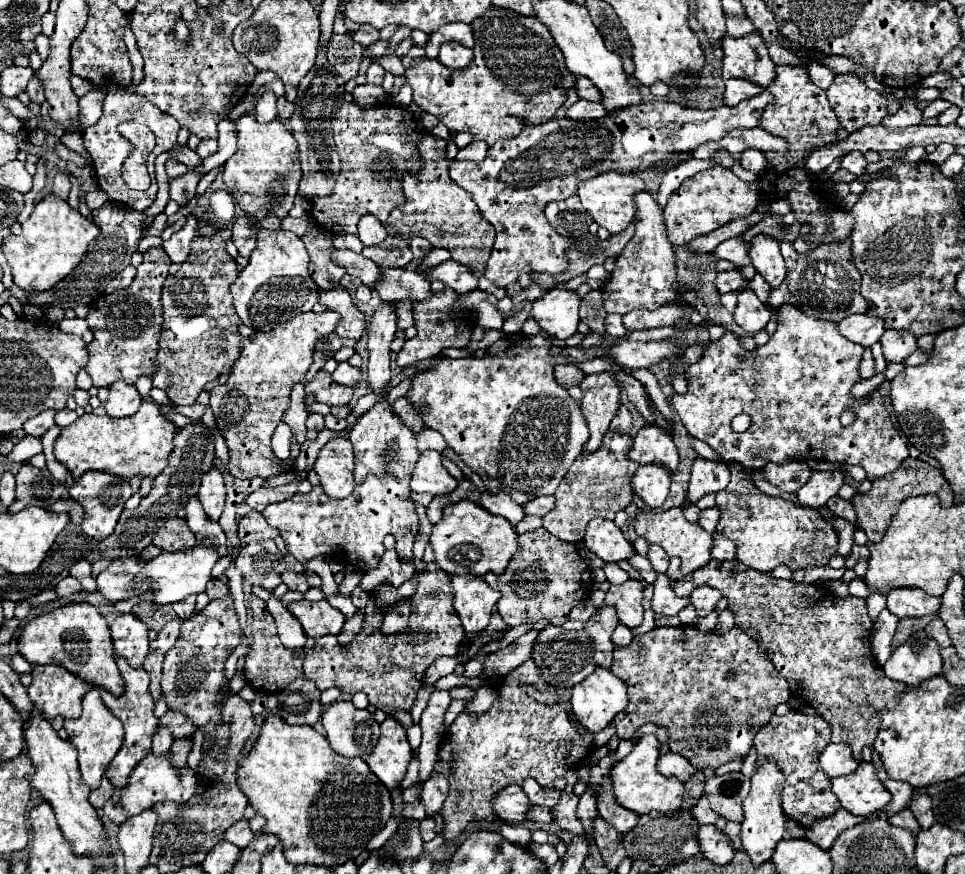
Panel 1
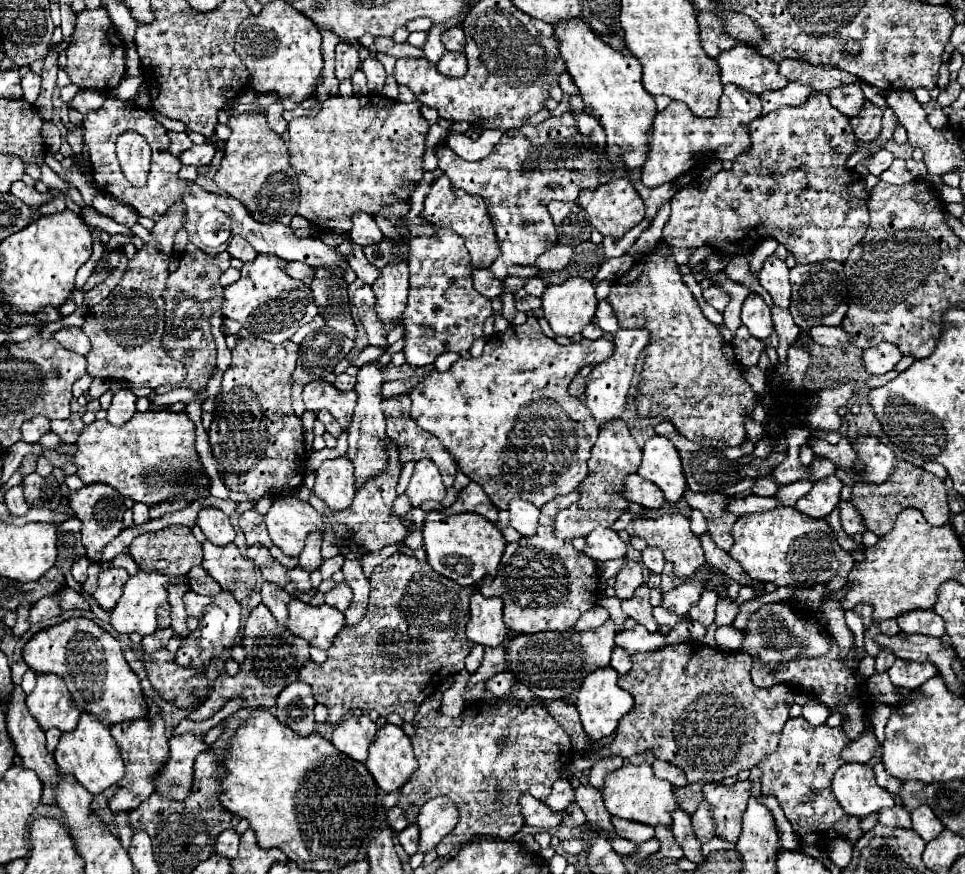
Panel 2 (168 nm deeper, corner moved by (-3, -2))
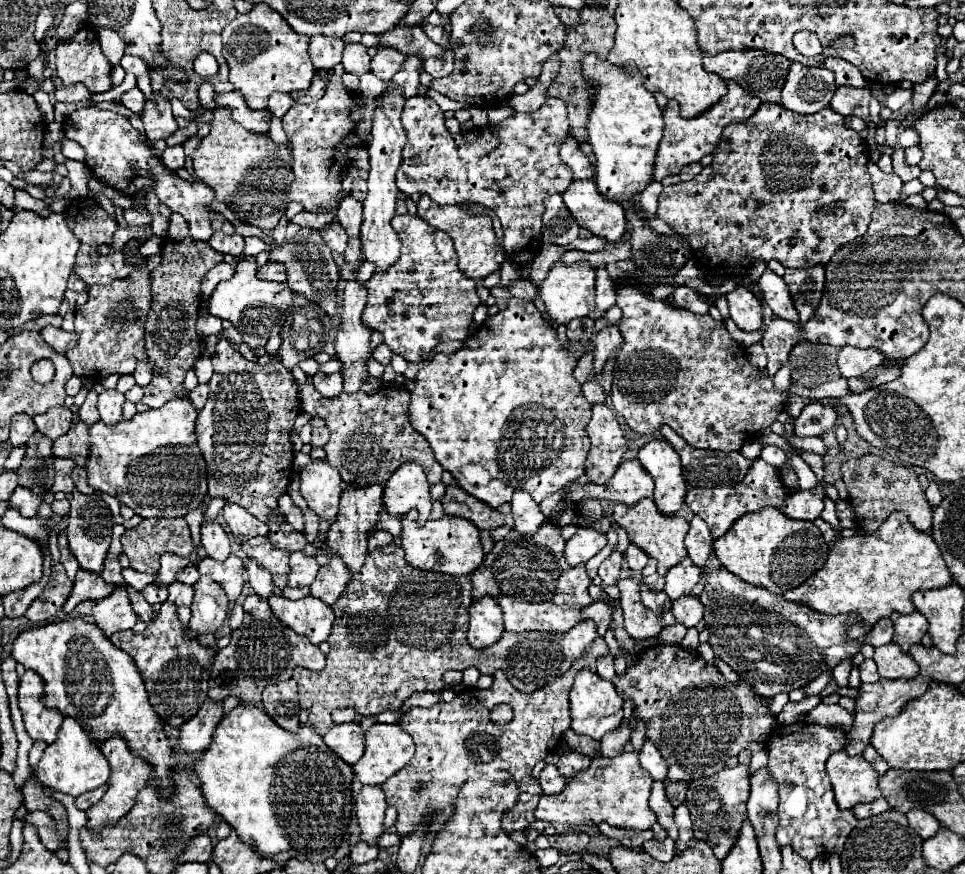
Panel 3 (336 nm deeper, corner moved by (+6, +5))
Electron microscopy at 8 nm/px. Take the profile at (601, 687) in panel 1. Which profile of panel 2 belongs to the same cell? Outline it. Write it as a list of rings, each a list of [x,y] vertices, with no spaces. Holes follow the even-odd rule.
[[[602,667],[596,669],[588,675],[588,679],[582,683],[580,691],[578,691],[578,713],[580,713],[580,721],[584,731],[588,733],[588,737],[592,741],[598,741],[602,737],[608,737],[614,733],[618,721],[622,719],[624,713],[628,713],[634,707],[634,699],[628,691],[624,691],[622,687],[618,687],[616,683],[616,671],[612,667]]]

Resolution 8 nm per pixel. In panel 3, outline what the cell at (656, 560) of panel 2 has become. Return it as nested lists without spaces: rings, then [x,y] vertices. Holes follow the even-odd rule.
[[[629,544],[629,548],[623,552],[623,556],[625,556],[627,566],[629,566],[631,570],[641,570],[641,568],[645,568],[645,564],[647,564],[647,560],[649,560],[649,556],[647,556],[645,552],[641,552],[635,544]]]

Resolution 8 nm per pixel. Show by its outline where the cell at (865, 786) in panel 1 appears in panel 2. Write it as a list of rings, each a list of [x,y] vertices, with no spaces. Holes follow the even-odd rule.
[[[844,763],[834,773],[832,791],[842,809],[854,817],[866,817],[896,805],[894,797],[876,785],[872,767],[860,763]]]

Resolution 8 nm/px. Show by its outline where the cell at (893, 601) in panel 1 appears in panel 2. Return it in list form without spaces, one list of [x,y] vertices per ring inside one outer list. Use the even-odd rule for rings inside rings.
[[[916,609],[908,611],[896,617],[900,631],[904,633],[918,633],[918,635],[930,635],[930,637],[942,637],[944,635],[944,623],[942,617],[932,609]]]

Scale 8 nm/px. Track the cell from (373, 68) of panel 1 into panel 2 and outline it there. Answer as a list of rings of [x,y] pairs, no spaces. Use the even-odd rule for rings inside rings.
[[[370,57],[364,63],[360,63],[360,69],[368,77],[370,93],[382,93],[382,87],[384,87],[384,81],[386,81],[386,73],[384,73],[382,63],[376,57]]]

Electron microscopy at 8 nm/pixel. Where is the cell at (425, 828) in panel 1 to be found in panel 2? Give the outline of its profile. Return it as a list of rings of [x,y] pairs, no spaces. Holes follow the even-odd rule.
[[[414,823],[398,833],[398,841],[402,843],[402,847],[408,855],[414,855],[418,851],[418,839],[420,839],[420,829]]]

